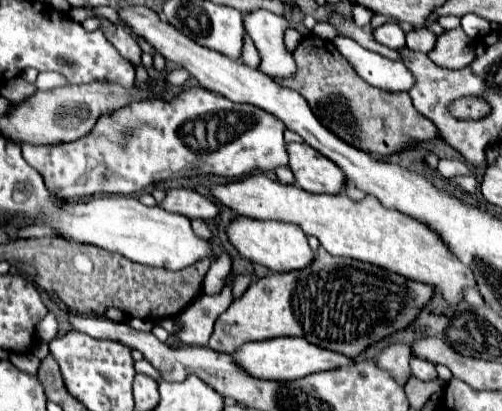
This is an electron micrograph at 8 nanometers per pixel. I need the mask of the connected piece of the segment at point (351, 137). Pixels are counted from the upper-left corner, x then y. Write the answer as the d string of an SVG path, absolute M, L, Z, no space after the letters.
M306 37L294 51L294 61L296 61L294 77L274 81L282 87L298 91L308 101L310 109L314 109L314 115L326 129L330 129L348 145L366 151L374 159L384 161L388 155L408 151L416 143L440 137L436 125L424 119L414 109L408 93L404 91L390 93L366 85L354 73L354 69L350 69L348 61L338 53L332 41L314 41L312 37Z

